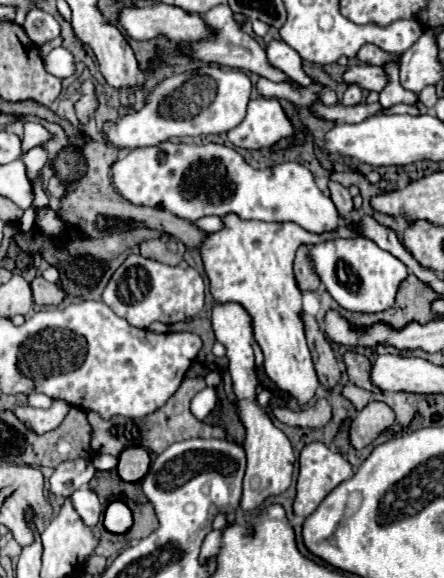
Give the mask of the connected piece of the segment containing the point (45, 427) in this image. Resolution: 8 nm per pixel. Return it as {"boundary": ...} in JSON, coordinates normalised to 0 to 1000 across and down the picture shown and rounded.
{"boundary":[[[122,692],[122,702],[108,709],[95,706],[72,706],[72,702],[41,702],[36,706],[36,723],[50,727],[54,734],[63,734],[72,740],[72,747],[81,751],[99,751],[99,747],[117,747],[126,744],[144,720],[153,716],[158,699],[144,692]]]}

